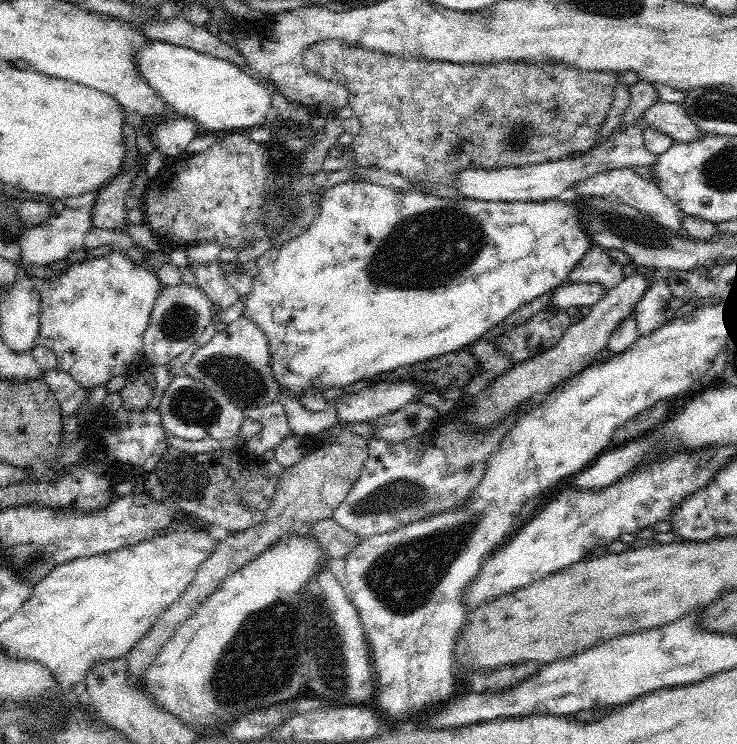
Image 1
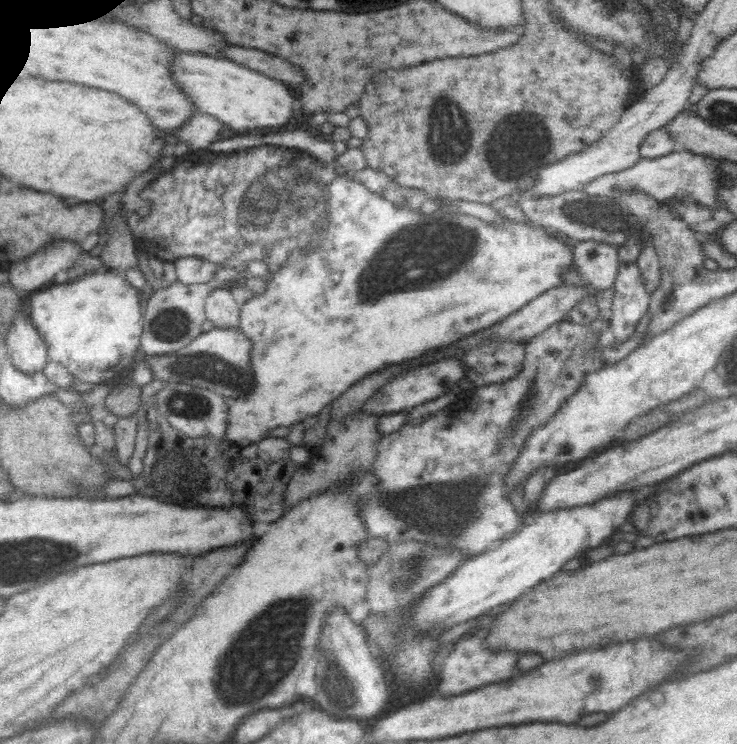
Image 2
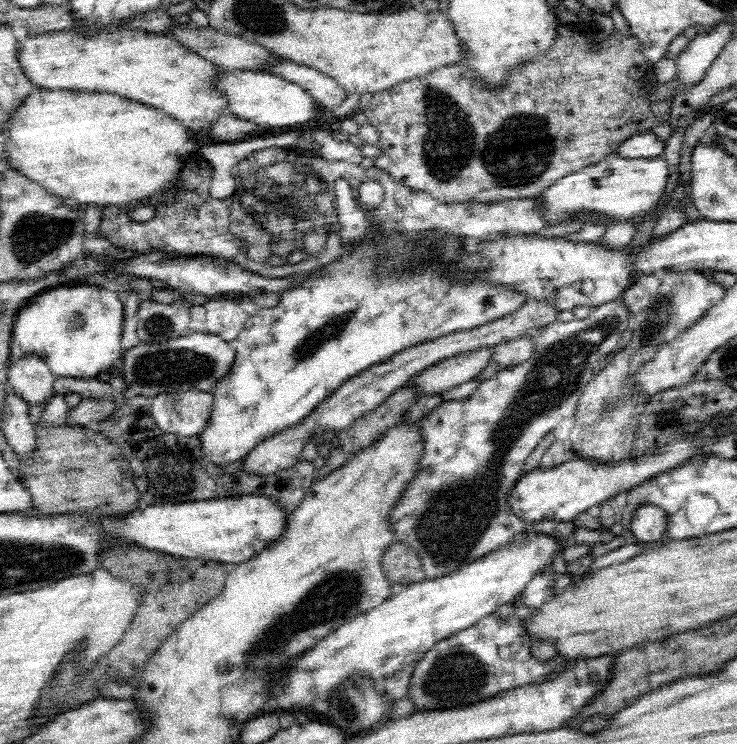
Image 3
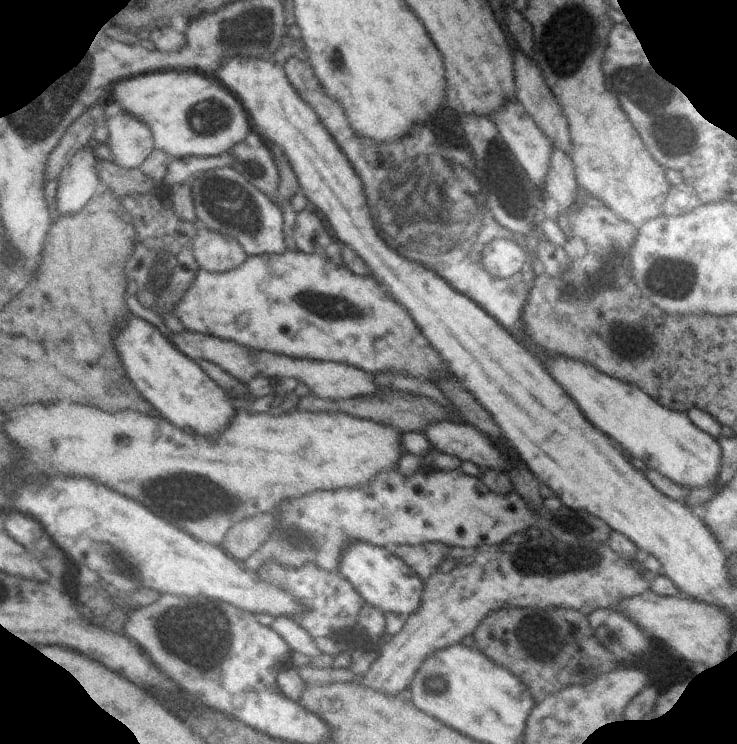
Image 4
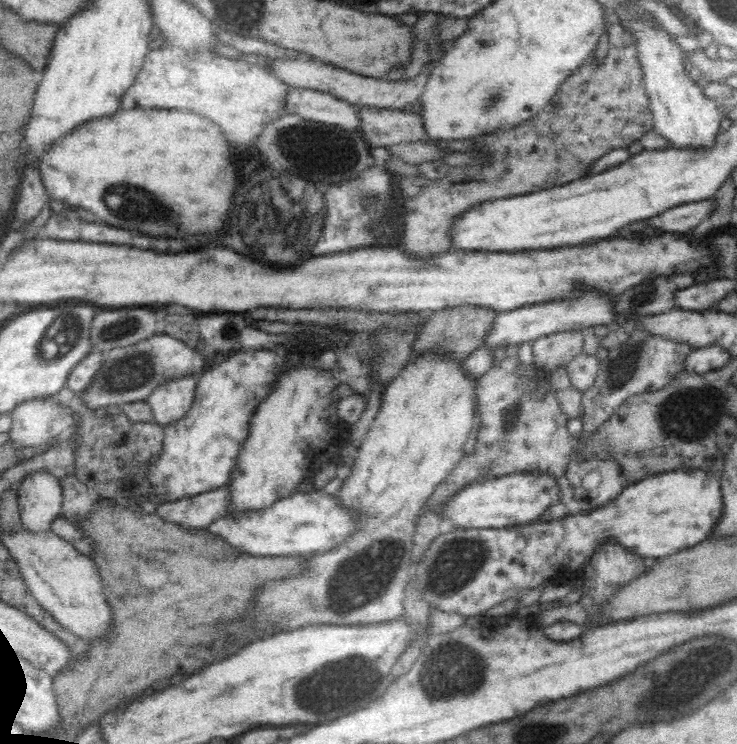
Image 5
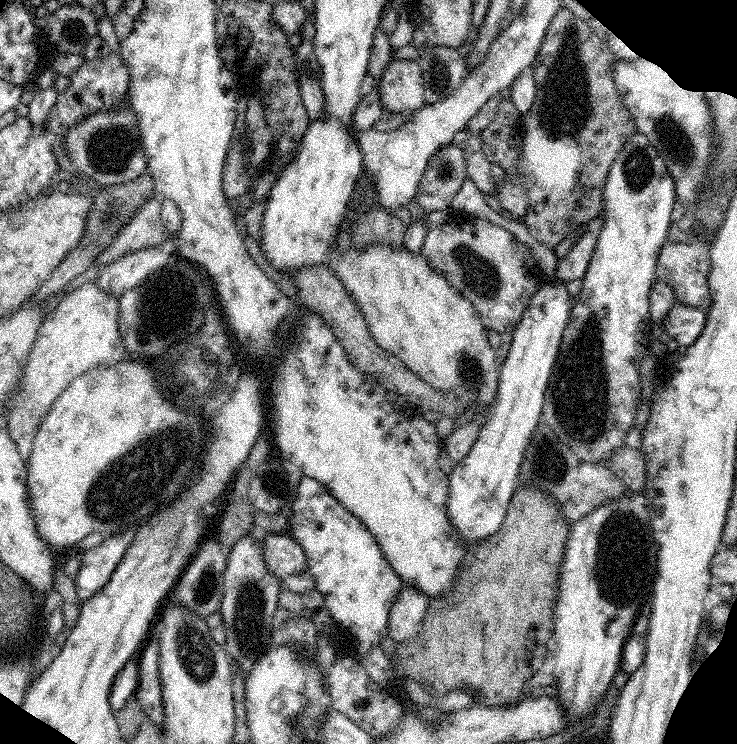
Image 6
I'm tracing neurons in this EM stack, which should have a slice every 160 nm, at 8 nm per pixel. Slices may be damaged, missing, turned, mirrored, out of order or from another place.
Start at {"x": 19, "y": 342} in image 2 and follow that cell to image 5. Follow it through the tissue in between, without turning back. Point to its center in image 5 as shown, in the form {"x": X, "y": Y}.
{"x": 38, "y": 423}

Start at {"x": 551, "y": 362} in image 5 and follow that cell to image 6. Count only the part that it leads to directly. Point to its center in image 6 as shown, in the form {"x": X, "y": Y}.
{"x": 446, "y": 172}

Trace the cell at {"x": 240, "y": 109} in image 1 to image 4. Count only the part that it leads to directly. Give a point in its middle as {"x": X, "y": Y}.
{"x": 525, "y": 140}

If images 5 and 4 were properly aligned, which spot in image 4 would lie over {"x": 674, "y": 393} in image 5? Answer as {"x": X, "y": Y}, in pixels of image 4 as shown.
{"x": 553, "y": 616}

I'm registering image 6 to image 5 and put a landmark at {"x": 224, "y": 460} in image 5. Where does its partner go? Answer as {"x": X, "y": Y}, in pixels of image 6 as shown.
{"x": 374, "y": 541}

